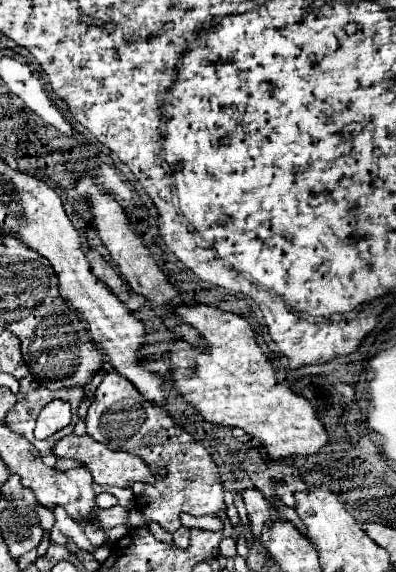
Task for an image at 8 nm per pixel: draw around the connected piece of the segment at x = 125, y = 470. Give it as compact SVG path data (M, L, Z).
M69 435L69 437L63 437L61 441L57 441L53 453L57 457L65 457L65 459L75 459L79 461L81 465L85 465L91 475L93 475L93 481L97 485L103 485L103 487L131 487L133 483L155 483L155 477L153 473L149 471L149 467L135 455L131 453L123 453L123 451L109 451L103 443L97 443L95 439L91 439L89 435L83 435L83 437L77 437L77 435Z

